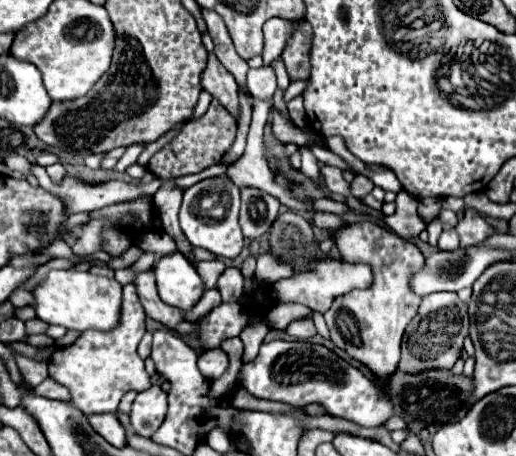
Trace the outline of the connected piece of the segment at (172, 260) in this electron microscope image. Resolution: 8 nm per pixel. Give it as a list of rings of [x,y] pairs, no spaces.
[[[173,253],[157,259],[155,279],[159,297],[181,311],[189,311],[197,305],[205,293],[205,285],[197,269],[187,261],[185,255]]]

